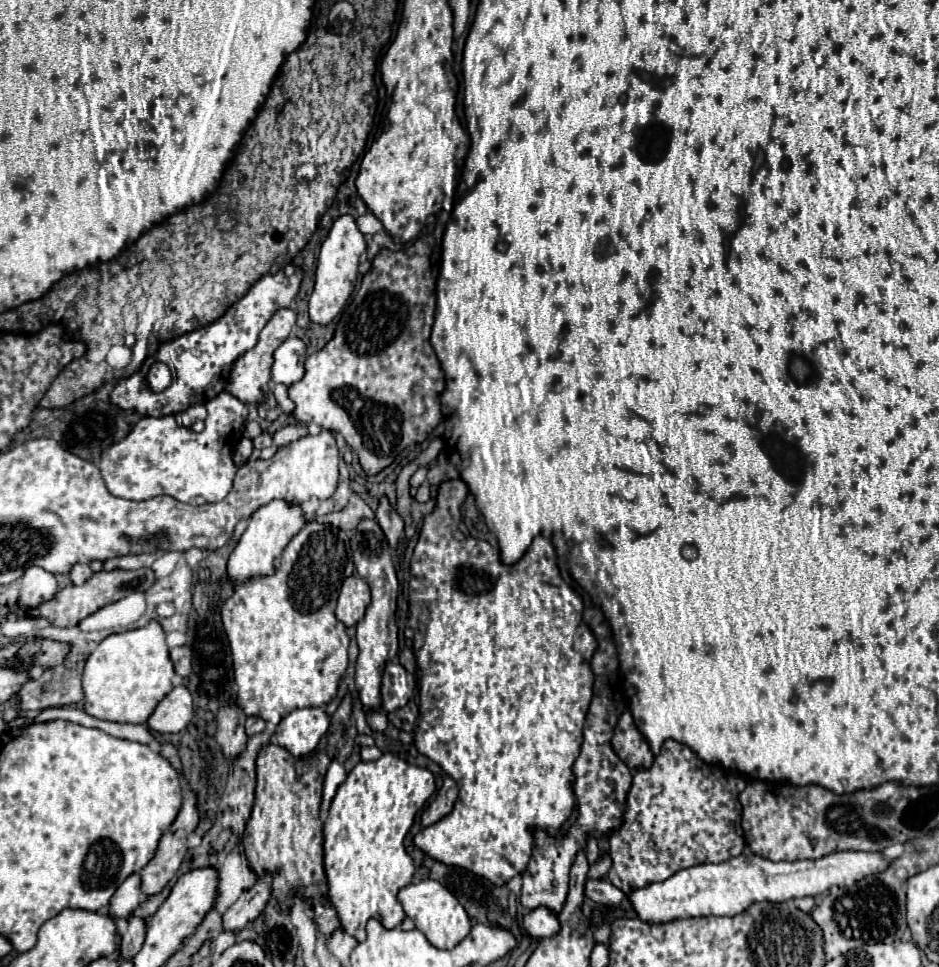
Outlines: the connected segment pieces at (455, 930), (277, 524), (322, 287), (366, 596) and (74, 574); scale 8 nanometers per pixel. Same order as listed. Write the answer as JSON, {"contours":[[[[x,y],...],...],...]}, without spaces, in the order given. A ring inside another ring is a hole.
{"contours":[[[[423,880],[419,884],[409,884],[399,890],[397,900],[401,902],[405,914],[415,922],[415,928],[425,934],[425,938],[435,946],[443,950],[455,948],[471,930],[471,922],[463,906],[457,902],[457,898],[443,888],[437,880]]],[[[273,500],[265,506],[261,506],[251,516],[245,534],[241,536],[239,544],[235,546],[235,550],[229,556],[227,580],[231,584],[241,584],[241,582],[247,582],[251,578],[273,574],[279,568],[279,558],[281,558],[283,548],[301,530],[303,524],[305,524],[305,516],[303,516],[299,506],[289,506],[287,502],[281,502],[281,500]]],[[[345,214],[339,216],[327,238],[321,244],[321,254],[317,260],[317,272],[315,272],[315,288],[313,294],[309,298],[309,316],[313,322],[317,324],[329,324],[343,308],[343,304],[347,302],[347,298],[351,296],[353,288],[355,288],[355,280],[357,280],[357,266],[359,266],[359,258],[365,252],[365,238],[357,228],[357,222],[353,216]]],[[[349,576],[343,586],[341,586],[341,592],[339,592],[339,604],[337,604],[337,618],[349,628],[349,626],[355,626],[367,606],[371,602],[371,594],[369,594],[369,586],[363,578],[359,576]]],[[[75,564],[69,574],[71,574],[73,584],[81,584],[81,582],[85,582],[87,578],[93,576],[93,572],[91,572],[91,568],[89,568],[87,564]]]]}

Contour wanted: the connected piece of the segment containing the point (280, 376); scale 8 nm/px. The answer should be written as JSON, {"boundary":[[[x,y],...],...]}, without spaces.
{"boundary":[[[287,338],[273,352],[273,368],[271,368],[273,382],[285,386],[299,382],[305,374],[303,362],[305,362],[305,342],[301,338]]]}

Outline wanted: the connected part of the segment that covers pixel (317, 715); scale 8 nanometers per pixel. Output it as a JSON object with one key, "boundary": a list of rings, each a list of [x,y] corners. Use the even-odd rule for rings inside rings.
{"boundary":[[[301,708],[287,714],[275,730],[277,744],[293,756],[307,756],[315,750],[329,728],[329,716],[323,708]]]}

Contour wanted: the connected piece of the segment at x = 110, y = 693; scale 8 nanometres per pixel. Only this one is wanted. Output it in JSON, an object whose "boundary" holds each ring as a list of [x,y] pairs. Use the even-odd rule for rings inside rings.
{"boundary":[[[157,620],[135,630],[111,634],[97,644],[85,662],[85,712],[101,720],[145,724],[153,706],[157,706],[157,702],[161,702],[161,698],[173,688],[173,674],[165,632]]]}

